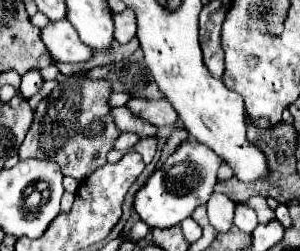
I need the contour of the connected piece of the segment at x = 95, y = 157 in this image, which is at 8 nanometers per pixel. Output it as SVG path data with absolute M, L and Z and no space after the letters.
M69 75L59 79L59 85L45 99L39 101L31 129L25 137L25 145L19 147L19 159L31 159L31 157L51 159L59 163L63 175L75 177L77 181L89 177L97 167L107 163L107 153L113 149L115 139L121 135L111 117L109 97L111 97L111 83L107 79L89 79L87 75Z

